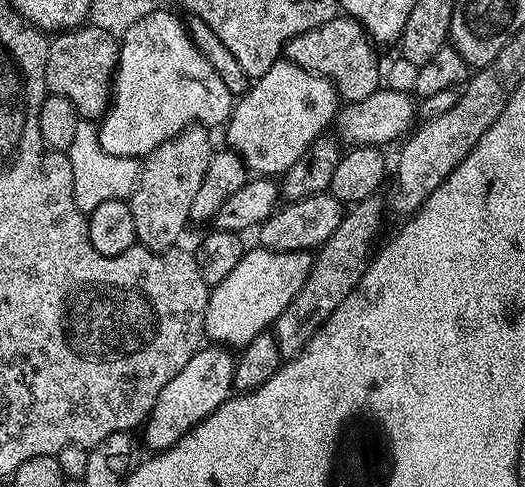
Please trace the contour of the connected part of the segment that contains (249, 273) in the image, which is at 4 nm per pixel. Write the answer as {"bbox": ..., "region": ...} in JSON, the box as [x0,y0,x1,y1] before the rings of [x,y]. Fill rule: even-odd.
{"bbox":[203,246,313,350],"region":[[[255,246],[255,249],[244,251],[241,262],[229,273],[228,277],[210,289],[207,297],[207,313],[203,331],[208,341],[231,350],[242,350],[253,338],[268,331],[275,320],[297,298],[301,286],[305,286],[305,278],[309,278],[309,270],[313,263],[311,252],[271,252],[268,248]]]}

